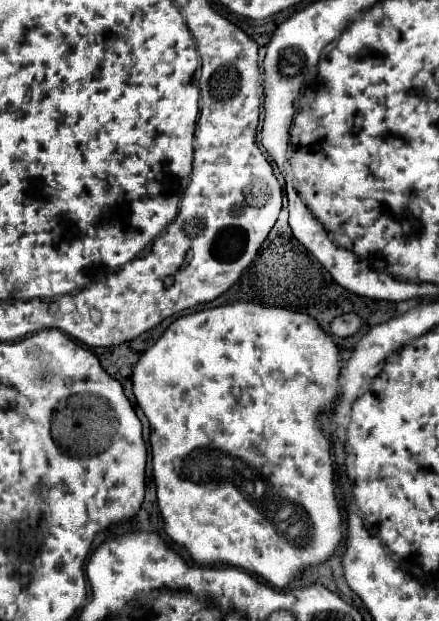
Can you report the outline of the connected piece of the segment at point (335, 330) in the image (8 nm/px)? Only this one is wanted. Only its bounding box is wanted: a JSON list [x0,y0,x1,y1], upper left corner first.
[330,313,362,337]

